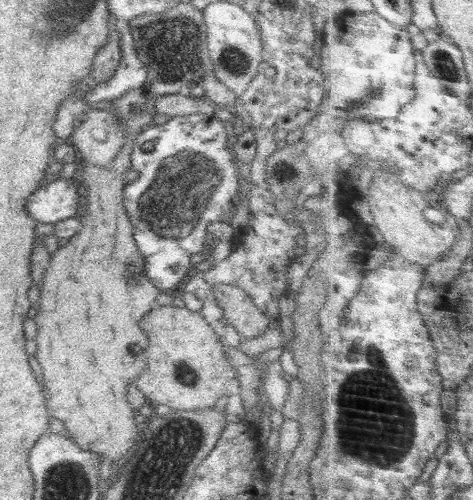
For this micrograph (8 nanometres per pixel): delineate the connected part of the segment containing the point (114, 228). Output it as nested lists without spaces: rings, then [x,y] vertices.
[[[130,90],[120,98],[104,103],[102,107],[113,110],[127,126],[126,142],[120,148],[120,154],[108,164],[108,168],[92,166],[88,162],[79,162],[83,170],[80,184],[86,188],[86,204],[76,216],[82,223],[82,230],[71,236],[68,243],[56,250],[51,256],[50,267],[46,268],[42,286],[39,287],[35,323],[37,324],[37,352],[35,357],[40,363],[46,388],[45,405],[50,410],[52,419],[60,420],[65,431],[70,432],[69,439],[80,448],[98,454],[102,460],[115,470],[137,447],[141,428],[134,419],[136,408],[130,405],[126,397],[126,388],[136,384],[136,376],[148,370],[146,348],[150,346],[148,336],[138,326],[140,320],[151,310],[160,305],[156,296],[162,291],[156,288],[148,273],[143,254],[138,250],[134,240],[133,226],[124,208],[124,187],[126,187],[126,170],[132,166],[130,155],[134,139],[140,131],[152,125],[153,117],[146,111],[144,90]]]

